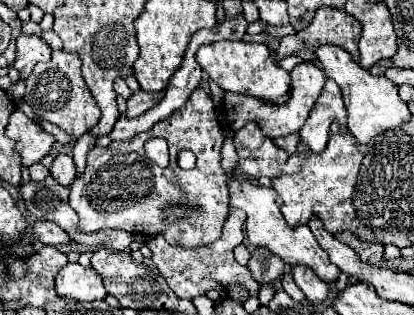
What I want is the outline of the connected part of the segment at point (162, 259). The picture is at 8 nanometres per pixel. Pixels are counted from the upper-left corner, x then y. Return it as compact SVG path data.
M231 209L229 217L223 225L223 235L211 245L199 247L199 249L181 249L181 247L169 245L163 239L163 235L149 237L145 241L145 245L151 249L151 253L153 253L151 259L153 259L155 267L159 269L159 273L163 275L167 285L173 289L173 293L179 295L181 299L195 299L195 297L207 295L207 291L211 291L211 289L217 289L217 287L227 289L229 285L243 285L251 297L257 297L261 285L253 279L253 275L247 267L243 267L235 261L235 255L233 255L233 249L245 239L243 223L245 223L245 213L239 209Z

